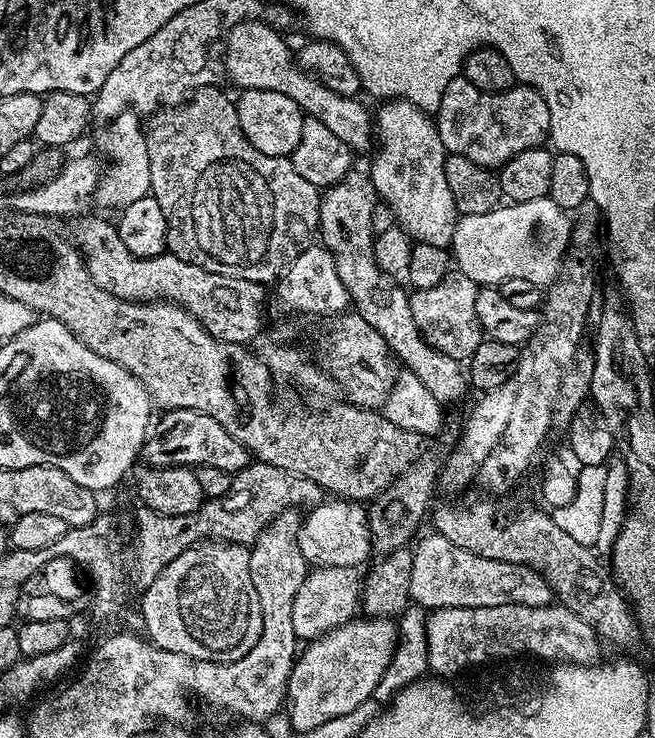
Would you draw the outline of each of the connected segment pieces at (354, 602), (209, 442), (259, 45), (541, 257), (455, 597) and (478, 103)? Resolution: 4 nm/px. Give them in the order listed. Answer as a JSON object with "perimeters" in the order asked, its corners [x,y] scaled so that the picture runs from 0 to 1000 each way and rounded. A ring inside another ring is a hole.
{"perimeters":[[[[534,767],[478,768],[449,805],[449,859],[453,869],[475,870],[539,839],[550,824],[553,775]]],[[[258,553],[250,564],[237,570],[229,589],[221,595],[217,623],[234,634],[290,634],[330,633],[333,637],[359,642],[382,627],[382,614],[339,572],[308,561],[302,556]]],[[[369,27],[353,34],[339,54],[342,92],[362,114],[362,121],[424,122],[437,133],[449,133],[466,157],[485,160],[513,186],[522,187],[539,207],[566,207],[571,201],[571,163],[556,148],[554,134],[524,130],[498,117],[484,103],[458,91],[449,70],[426,49],[423,39],[402,27]]],[[[835,266],[815,268],[815,274],[791,274],[789,276],[769,274],[762,282],[748,285],[742,290],[702,293],[687,332],[687,346],[701,369],[730,388],[762,388],[779,377],[805,377],[817,385],[841,388],[855,378],[873,335],[876,298],[867,293],[872,291],[838,271]]],[[[664,724],[646,726],[634,733],[629,743],[626,805],[631,820],[643,818],[652,827],[664,827],[774,818],[834,821],[844,817],[843,797],[826,775],[785,762],[718,751],[718,745],[705,745],[705,740],[693,740],[693,734]]],[[[698,106],[681,117],[675,127],[675,138],[663,153],[669,187],[675,187],[679,207],[718,214],[718,220],[730,220],[730,225],[760,230],[785,209],[797,209],[797,203],[815,203],[832,199],[838,194],[840,149],[834,149],[834,138],[827,138],[827,127],[805,117],[783,117],[771,125],[744,125],[730,122],[724,111]]]]}

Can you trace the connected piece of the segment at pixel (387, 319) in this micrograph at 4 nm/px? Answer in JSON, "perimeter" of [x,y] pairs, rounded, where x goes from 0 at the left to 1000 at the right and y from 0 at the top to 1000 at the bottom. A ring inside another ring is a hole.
{"perimeter":[[[539,230],[530,238],[521,238],[511,249],[493,256],[489,268],[487,329],[499,336],[501,343],[510,350],[516,377],[522,382],[522,388],[528,388],[542,421],[548,423],[553,431],[559,431],[559,436],[565,436],[565,442],[571,442],[571,447],[577,447],[577,453],[583,453],[583,458],[589,458],[589,469],[597,474],[606,489],[621,503],[631,504],[638,515],[644,518],[644,523],[650,523],[650,528],[656,528],[656,534],[663,534],[663,539],[669,539],[673,550],[685,550],[684,547],[693,546],[695,542],[705,541],[708,530],[716,530],[718,516],[704,489],[675,480],[663,469],[653,466],[647,454],[638,447],[638,436],[632,436],[632,425],[626,420],[626,409],[623,408],[624,397],[621,394],[615,396],[611,392],[612,386],[588,371],[577,360],[577,355],[571,350],[571,333],[568,332],[571,316],[565,306],[565,295],[571,290],[571,279],[576,275],[577,267],[568,251],[566,237],[556,234],[554,238],[548,230]]]}

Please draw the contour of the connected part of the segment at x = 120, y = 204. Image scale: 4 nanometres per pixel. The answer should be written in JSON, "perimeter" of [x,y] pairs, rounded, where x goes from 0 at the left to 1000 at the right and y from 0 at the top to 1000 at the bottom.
{"perimeter":[[[200,149],[179,152],[154,173],[159,175],[147,184],[147,195],[154,206],[151,210],[171,217],[171,224],[157,229],[150,266],[151,270],[159,270],[162,280],[186,285],[198,279],[198,274],[211,274],[211,268],[227,264],[229,260],[229,214],[220,191],[223,179],[215,159]]]}

